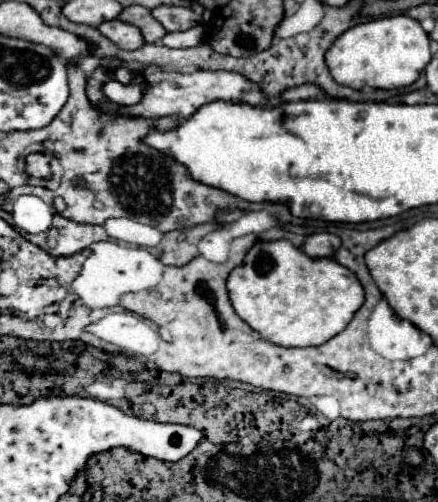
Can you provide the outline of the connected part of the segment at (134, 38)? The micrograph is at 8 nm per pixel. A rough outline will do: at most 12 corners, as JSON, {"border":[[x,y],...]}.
{"border":[[118,19],[100,23],[98,31],[122,49],[144,45],[138,27]]}

